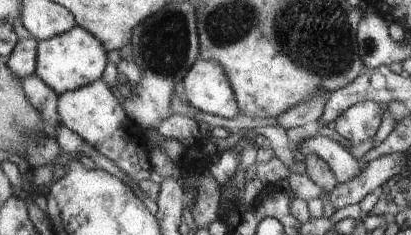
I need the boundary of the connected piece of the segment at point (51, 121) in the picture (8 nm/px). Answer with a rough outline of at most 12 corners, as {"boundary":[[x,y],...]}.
{"boundary":[[35,74],[20,80],[53,133],[61,125],[59,94]]}

